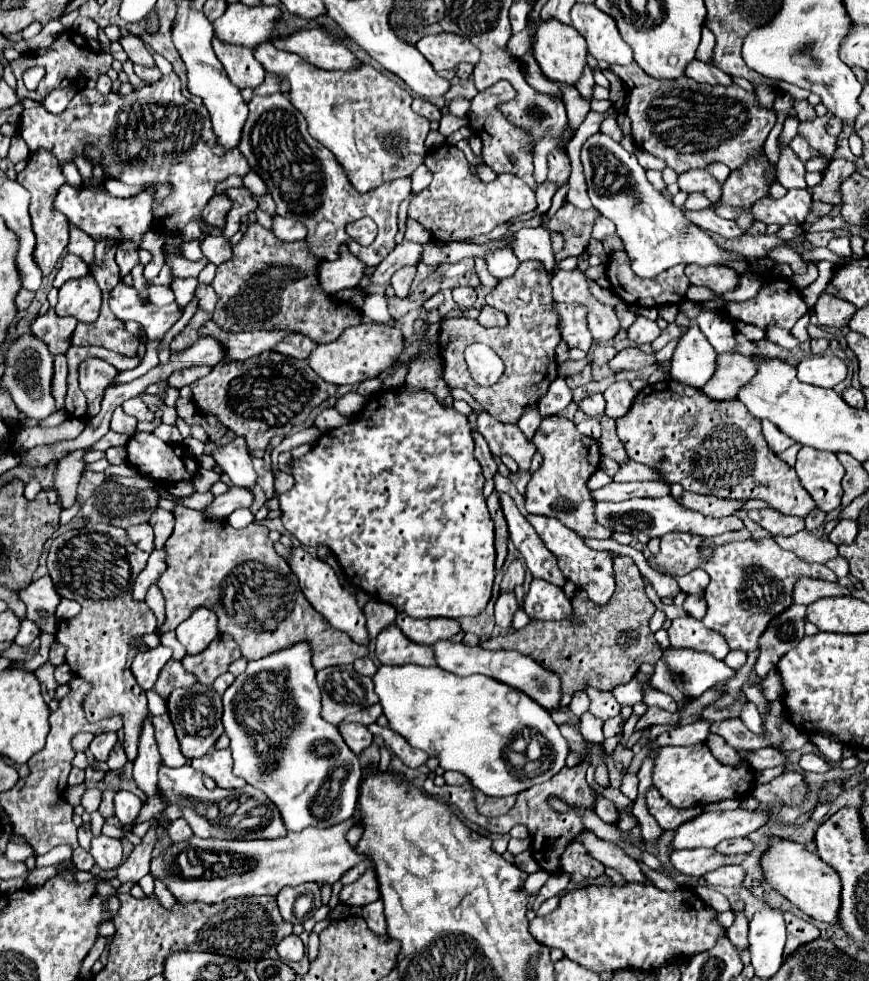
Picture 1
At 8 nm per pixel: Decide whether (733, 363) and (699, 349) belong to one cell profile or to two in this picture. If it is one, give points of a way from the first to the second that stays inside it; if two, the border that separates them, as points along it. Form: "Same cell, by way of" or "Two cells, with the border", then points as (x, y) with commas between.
Two cells, with the border (702, 390), (705, 387), (705, 384), (708, 384), (709, 380), (712, 380), (712, 377), (715, 375), (715, 372), (717, 371), (718, 355)

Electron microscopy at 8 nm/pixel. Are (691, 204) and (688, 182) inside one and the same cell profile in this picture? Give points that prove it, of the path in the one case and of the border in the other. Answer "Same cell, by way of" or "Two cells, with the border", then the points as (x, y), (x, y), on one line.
Two cells, with the border (688, 195), (692, 193), (701, 193), (702, 195), (705, 195), (712, 202), (712, 204)

